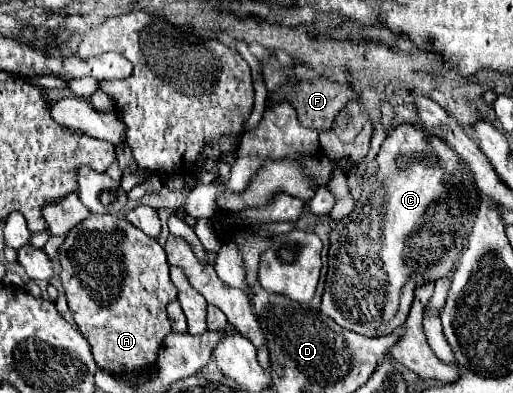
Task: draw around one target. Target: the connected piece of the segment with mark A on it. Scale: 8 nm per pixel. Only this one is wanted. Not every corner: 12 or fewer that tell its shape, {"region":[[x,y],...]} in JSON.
{"region":[[91,214],[59,248],[101,370],[153,372],[177,300],[163,246]]}

